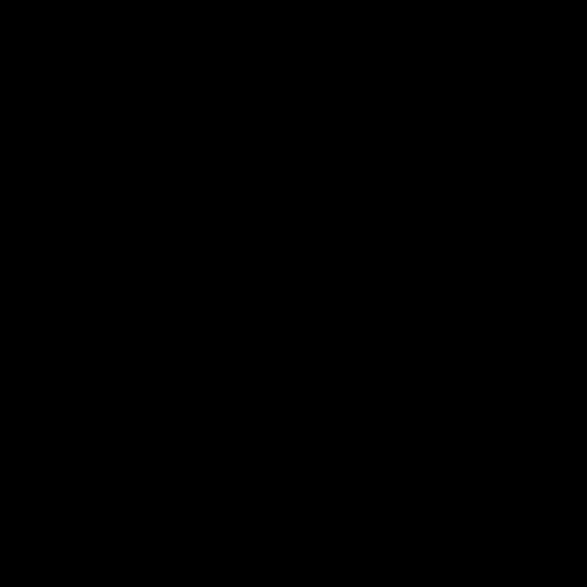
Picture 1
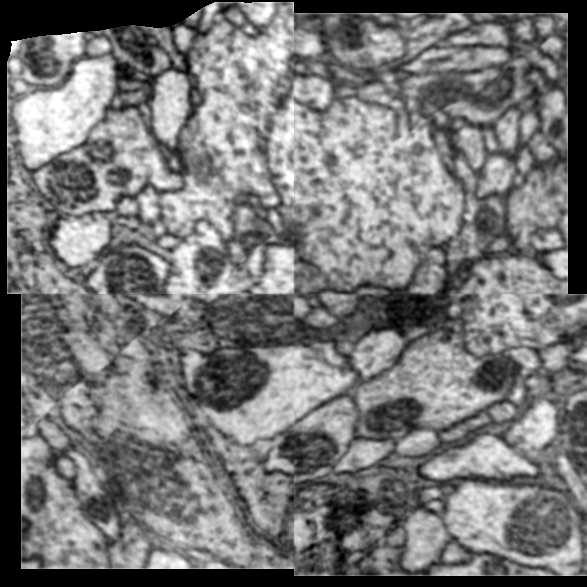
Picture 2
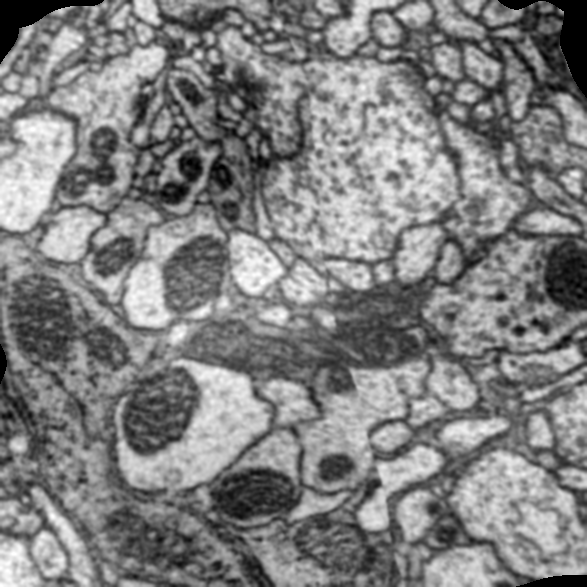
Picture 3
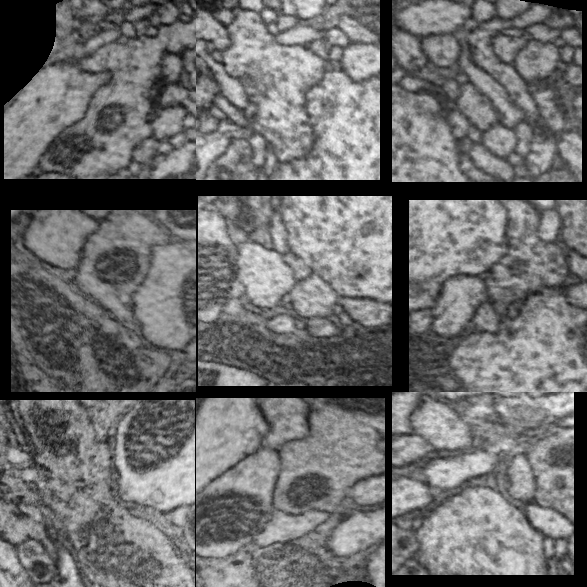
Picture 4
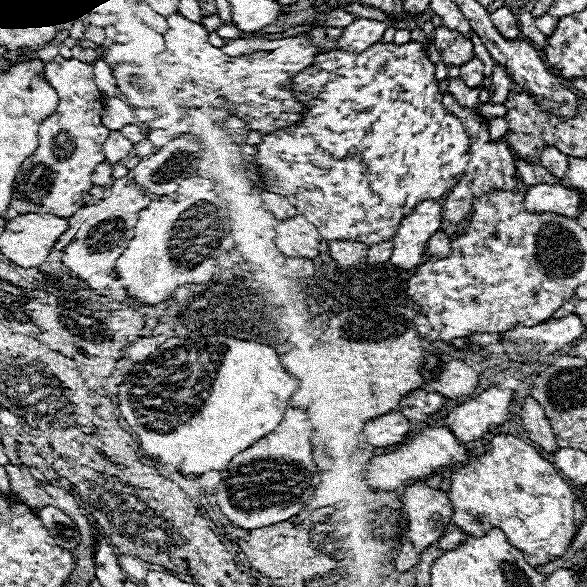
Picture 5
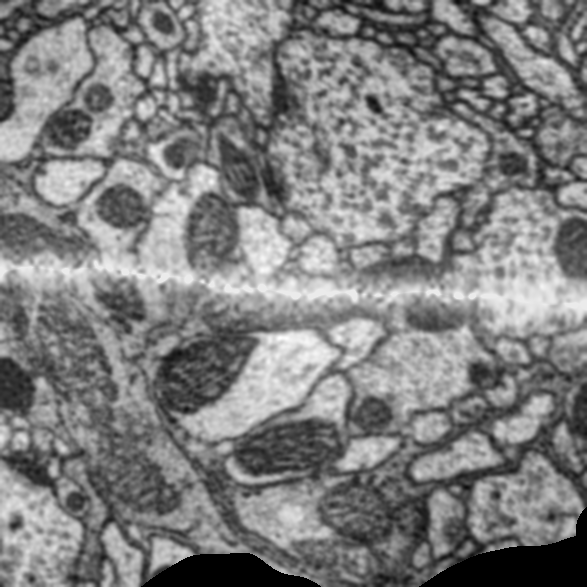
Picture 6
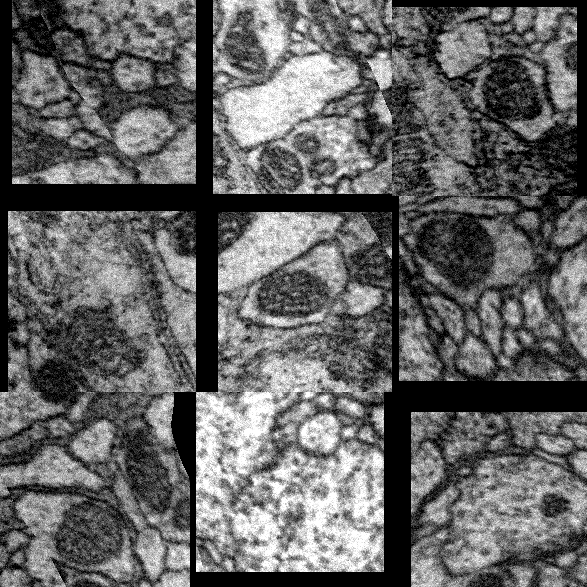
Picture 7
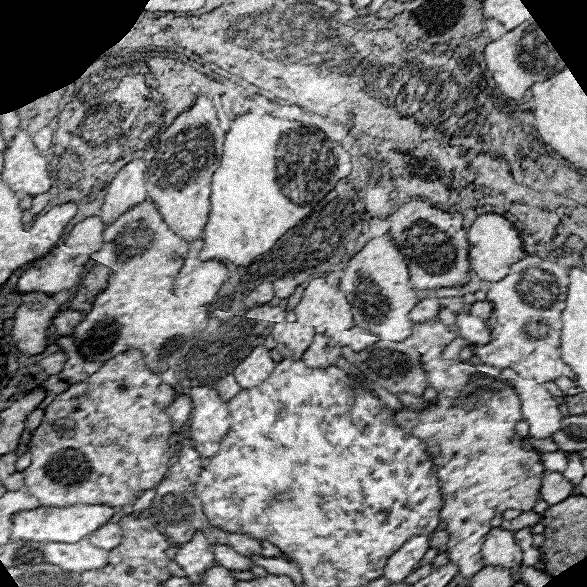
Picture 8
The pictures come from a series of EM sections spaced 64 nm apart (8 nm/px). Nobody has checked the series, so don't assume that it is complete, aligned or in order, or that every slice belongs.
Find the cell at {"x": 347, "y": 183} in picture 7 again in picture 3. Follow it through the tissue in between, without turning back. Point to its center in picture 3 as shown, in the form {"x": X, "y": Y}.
{"x": 164, "y": 122}

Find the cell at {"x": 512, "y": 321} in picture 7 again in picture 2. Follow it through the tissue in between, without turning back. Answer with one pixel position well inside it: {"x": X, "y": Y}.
{"x": 529, "y": 125}

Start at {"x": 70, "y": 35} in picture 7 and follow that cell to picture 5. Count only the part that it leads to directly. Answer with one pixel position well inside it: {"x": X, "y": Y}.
{"x": 282, "y": 208}

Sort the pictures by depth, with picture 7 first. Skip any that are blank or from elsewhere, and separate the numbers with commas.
7, 2, 8, 6, 5, 4, 3

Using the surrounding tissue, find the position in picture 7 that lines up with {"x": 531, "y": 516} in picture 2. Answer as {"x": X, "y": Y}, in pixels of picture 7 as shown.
{"x": 87, "y": 520}

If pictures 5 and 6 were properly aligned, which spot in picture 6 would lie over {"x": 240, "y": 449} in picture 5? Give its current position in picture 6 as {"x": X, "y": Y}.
{"x": 258, "y": 421}

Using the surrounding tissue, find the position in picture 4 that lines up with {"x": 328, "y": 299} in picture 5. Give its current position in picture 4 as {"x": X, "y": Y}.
{"x": 343, "y": 358}

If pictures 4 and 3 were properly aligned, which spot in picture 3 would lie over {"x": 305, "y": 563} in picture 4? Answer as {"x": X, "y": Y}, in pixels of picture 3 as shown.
{"x": 346, "y": 534}

